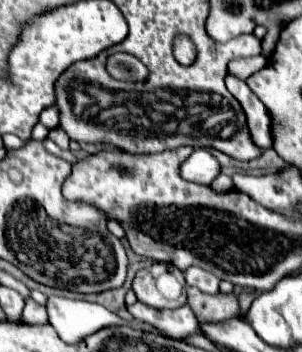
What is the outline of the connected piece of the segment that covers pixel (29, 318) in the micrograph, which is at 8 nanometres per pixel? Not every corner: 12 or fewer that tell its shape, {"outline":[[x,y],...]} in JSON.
{"outline":[[26,299],[26,307],[18,323],[48,323],[46,307],[34,299]]}

